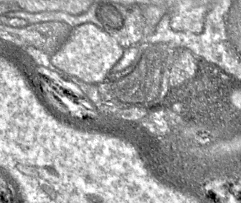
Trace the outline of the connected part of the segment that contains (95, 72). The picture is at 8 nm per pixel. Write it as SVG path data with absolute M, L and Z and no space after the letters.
M83 23L71 30L67 41L50 56L51 63L75 76L85 83L96 84L103 82L111 72L111 68L123 56L124 48L103 29L92 23Z

